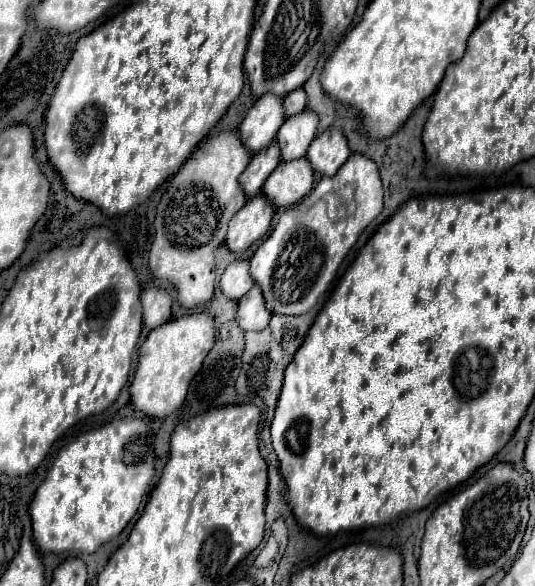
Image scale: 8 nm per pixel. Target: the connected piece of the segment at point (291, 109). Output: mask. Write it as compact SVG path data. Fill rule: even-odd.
M296 89L294 93L290 93L290 97L284 97L284 109L286 109L286 117L302 113L306 109L306 93L304 93L304 89Z

